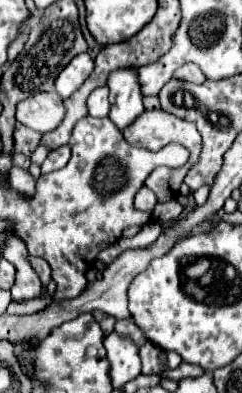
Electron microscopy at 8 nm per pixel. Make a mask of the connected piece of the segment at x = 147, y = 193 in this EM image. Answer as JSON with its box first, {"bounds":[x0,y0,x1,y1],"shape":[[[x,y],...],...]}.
{"bounds":[134,187,157,213],"shape":[[[141,187],[139,189],[139,193],[135,195],[134,198],[134,206],[139,211],[145,211],[145,213],[153,213],[153,207],[155,207],[155,203],[157,203],[157,197],[155,197],[155,193],[149,189],[149,187]]]}

